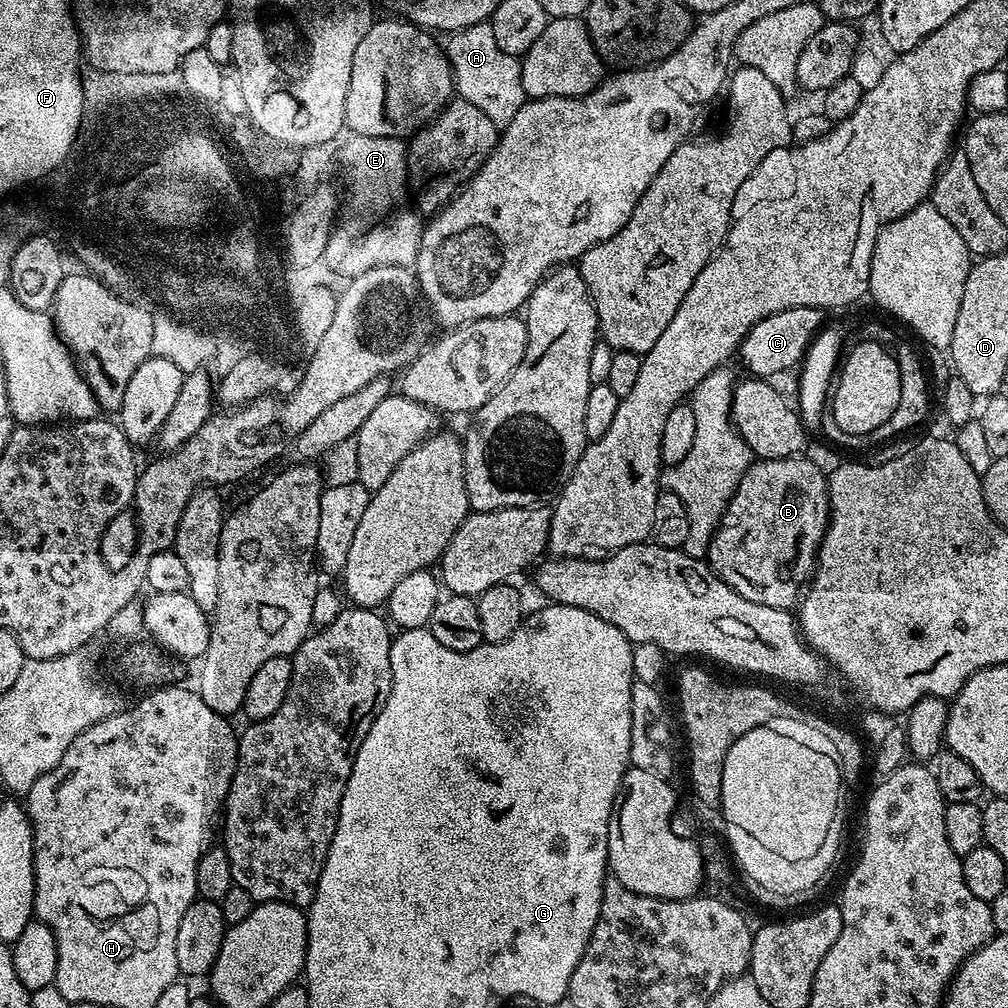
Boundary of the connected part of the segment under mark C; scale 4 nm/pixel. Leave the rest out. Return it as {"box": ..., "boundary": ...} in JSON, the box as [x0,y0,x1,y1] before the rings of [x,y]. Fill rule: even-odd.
{"box":[738,308,825,378],"boundary":[[[796,308],[775,312],[773,316],[762,318],[762,322],[755,324],[746,334],[746,338],[740,343],[738,349],[739,359],[744,359],[744,364],[749,368],[751,375],[756,378],[776,378],[779,372],[784,372],[787,368],[794,369],[804,359],[805,352],[813,339],[820,332],[822,325],[825,323],[825,313],[819,308]]]}

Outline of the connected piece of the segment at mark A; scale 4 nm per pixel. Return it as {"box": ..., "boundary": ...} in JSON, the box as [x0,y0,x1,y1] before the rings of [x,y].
{"box":[445,21,528,126],"boundary":[[[489,21],[460,28],[449,35],[445,55],[451,62],[453,85],[457,95],[477,106],[498,126],[506,125],[528,98],[522,90],[521,66],[517,56],[506,54],[494,36]]]}

